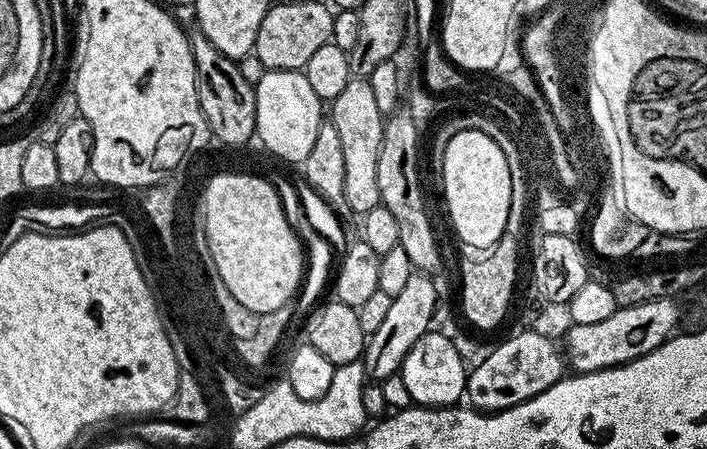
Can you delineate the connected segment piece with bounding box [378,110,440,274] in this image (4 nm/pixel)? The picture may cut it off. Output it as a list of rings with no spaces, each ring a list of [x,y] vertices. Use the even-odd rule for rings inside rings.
[[[396,110],[385,119],[384,133],[382,134],[382,150],[378,154],[378,190],[380,203],[383,208],[390,210],[398,221],[398,238],[402,250],[410,257],[413,269],[425,274],[435,273],[440,264],[440,244],[436,241],[436,232],[432,229],[432,220],[424,209],[424,192],[420,189],[420,156],[416,147],[420,144],[420,133],[416,125],[416,116],[408,110]]]

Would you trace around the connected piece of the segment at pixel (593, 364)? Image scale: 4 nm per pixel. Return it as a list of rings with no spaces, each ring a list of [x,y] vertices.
[[[669,298],[667,300],[651,300],[650,302],[642,302],[638,306],[626,306],[625,308],[616,308],[614,314],[610,314],[610,318],[605,318],[602,322],[586,322],[585,324],[572,324],[569,327],[568,332],[568,348],[566,346],[566,360],[570,365],[571,371],[573,373],[579,374],[581,372],[597,372],[603,368],[616,368],[619,364],[629,364],[632,360],[637,360],[640,356],[645,356],[650,354],[658,346],[662,346],[669,340],[669,338],[677,331],[676,323],[678,325],[682,320],[682,312],[680,316],[680,308],[676,305],[677,301],[675,299]]]

